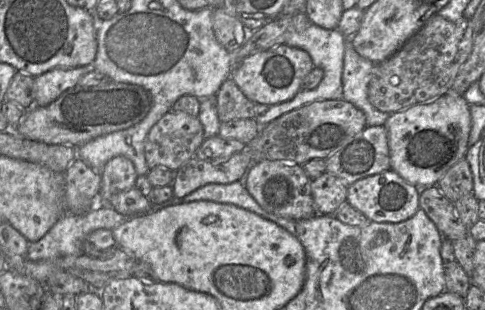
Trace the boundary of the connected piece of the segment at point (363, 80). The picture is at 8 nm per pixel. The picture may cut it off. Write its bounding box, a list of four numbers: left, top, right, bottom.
[343,39,390,126]

